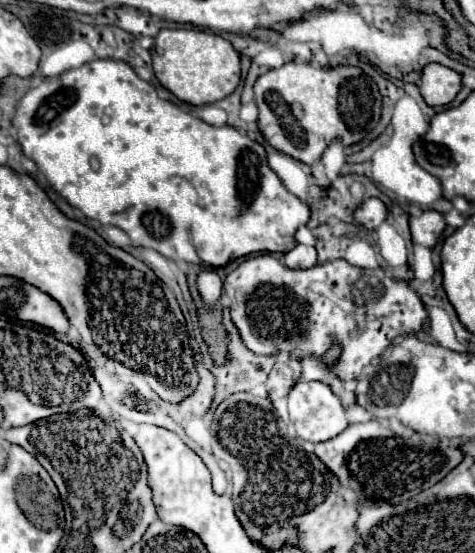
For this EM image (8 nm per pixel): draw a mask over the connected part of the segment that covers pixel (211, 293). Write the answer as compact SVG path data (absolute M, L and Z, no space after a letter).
M206 268L197 273L197 293L201 295L203 303L213 307L219 299L223 287L223 280L215 269Z

